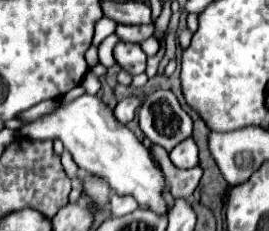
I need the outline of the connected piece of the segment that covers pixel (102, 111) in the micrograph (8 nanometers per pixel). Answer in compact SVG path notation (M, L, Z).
M88 93L70 103L56 99L56 107L48 115L24 125L18 133L22 137L38 141L60 139L76 165L86 173L102 177L112 187L114 195L132 195L140 205L148 205L154 213L166 213L162 189L166 189L168 185L164 173L154 167L148 149L126 125L120 125L120 121L116 121L114 111L106 103L102 103L102 99Z

